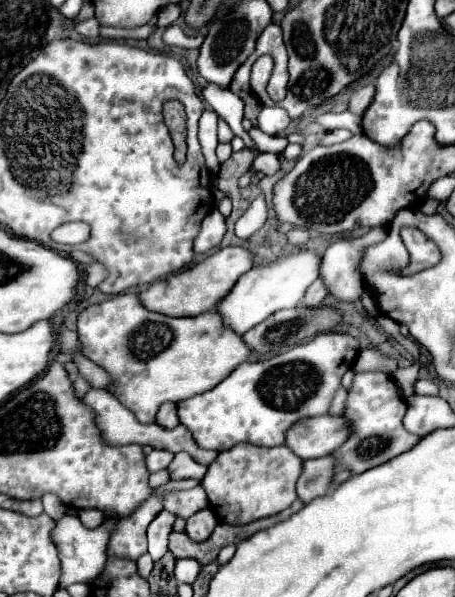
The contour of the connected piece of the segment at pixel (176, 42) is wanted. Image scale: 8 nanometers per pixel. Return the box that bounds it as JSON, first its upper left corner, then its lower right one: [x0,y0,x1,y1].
[163,24,203,48]

